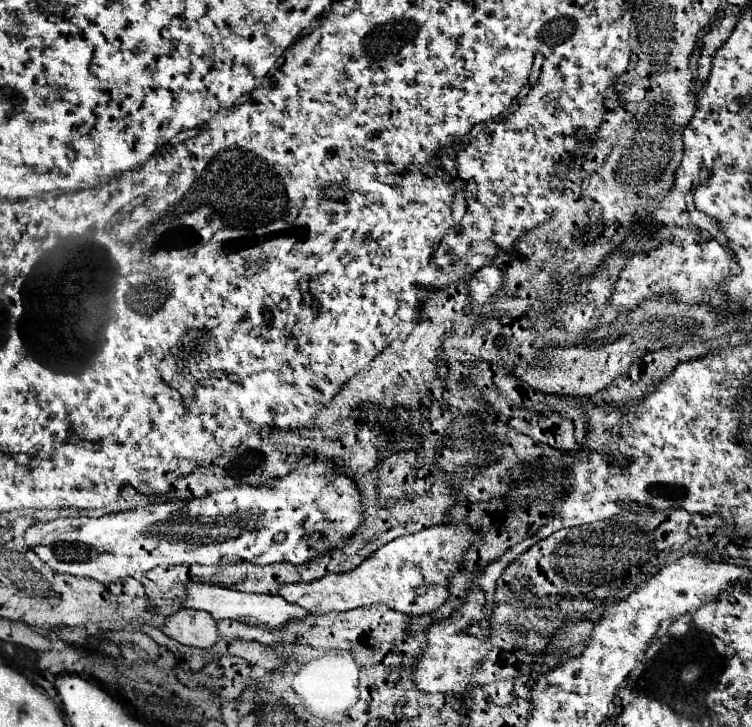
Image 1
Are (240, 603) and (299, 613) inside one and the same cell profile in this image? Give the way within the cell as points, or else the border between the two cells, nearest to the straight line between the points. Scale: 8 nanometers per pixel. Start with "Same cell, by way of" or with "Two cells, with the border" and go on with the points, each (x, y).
Same cell, by way of (269, 609)

